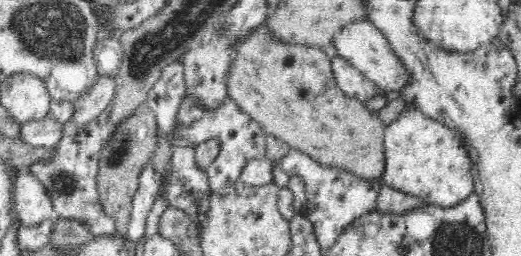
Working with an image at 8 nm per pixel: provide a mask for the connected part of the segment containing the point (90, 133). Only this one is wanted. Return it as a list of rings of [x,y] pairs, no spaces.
[[[108,106],[95,121],[87,125],[75,125],[71,121],[64,125],[63,138],[58,143],[57,155],[51,163],[37,163],[31,167],[31,172],[47,188],[47,193],[53,200],[53,214],[58,219],[72,219],[73,222],[87,226],[93,236],[113,234],[116,226],[113,219],[107,215],[101,198],[99,198],[98,159],[107,139],[106,130],[111,108]]]

